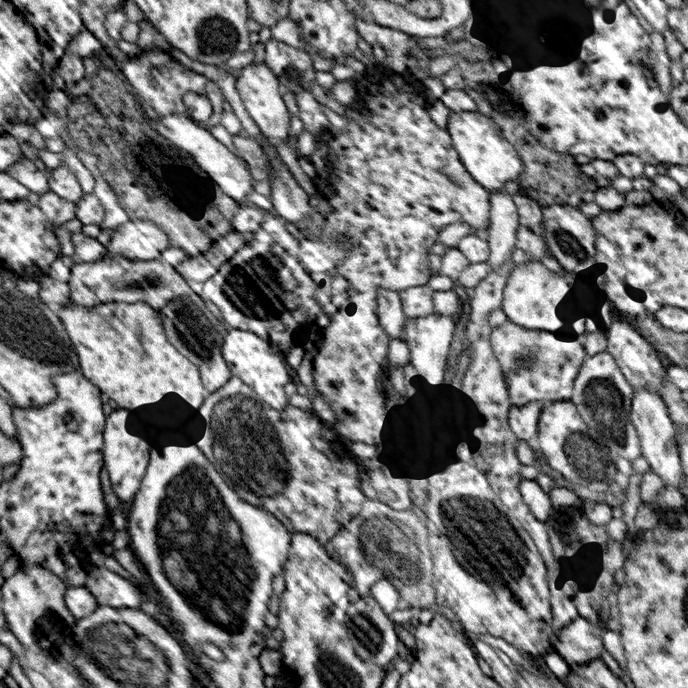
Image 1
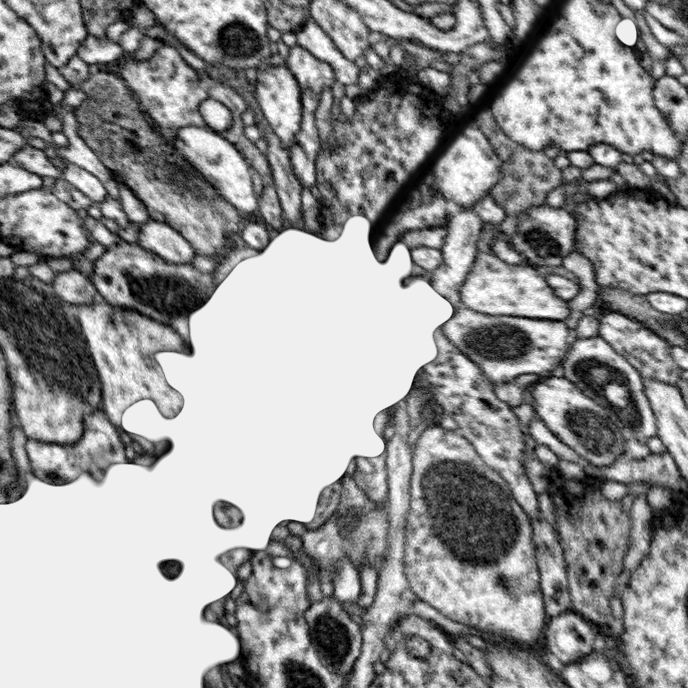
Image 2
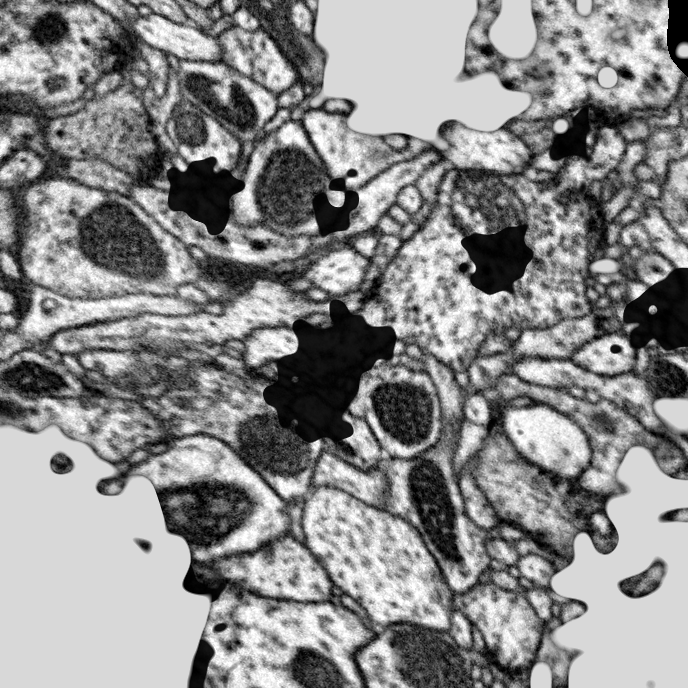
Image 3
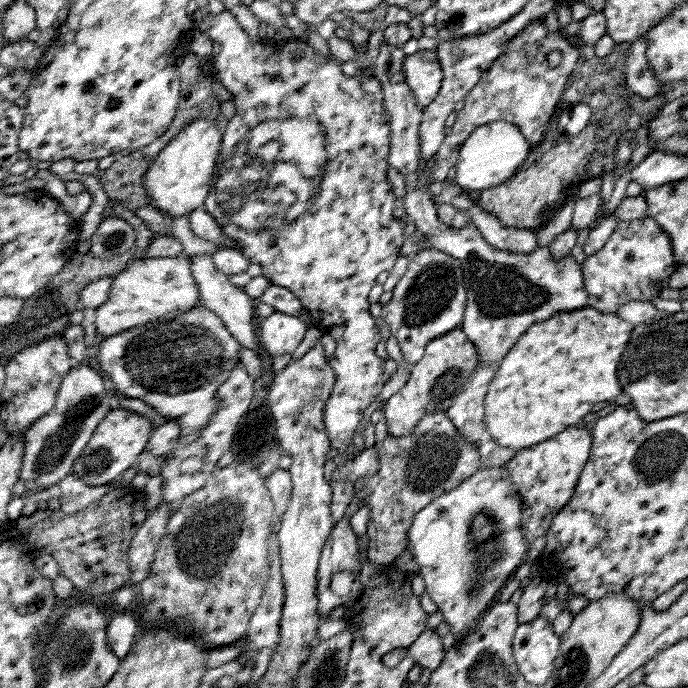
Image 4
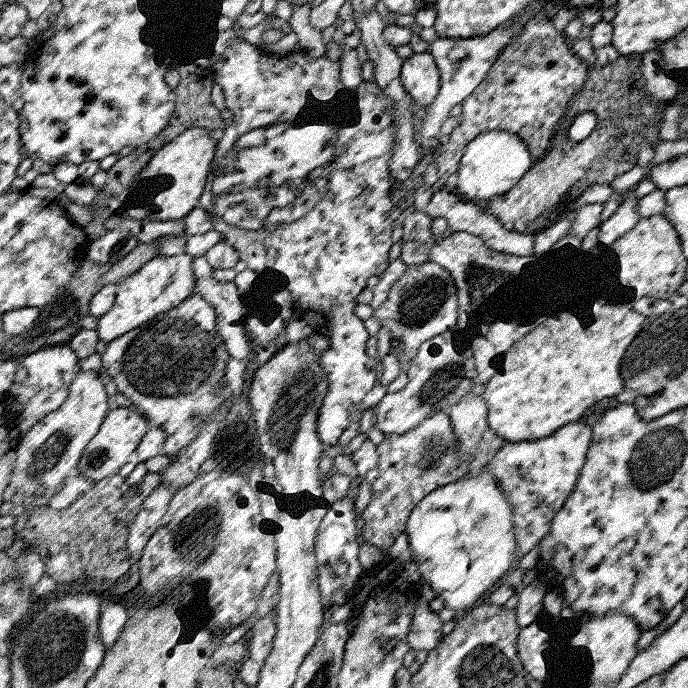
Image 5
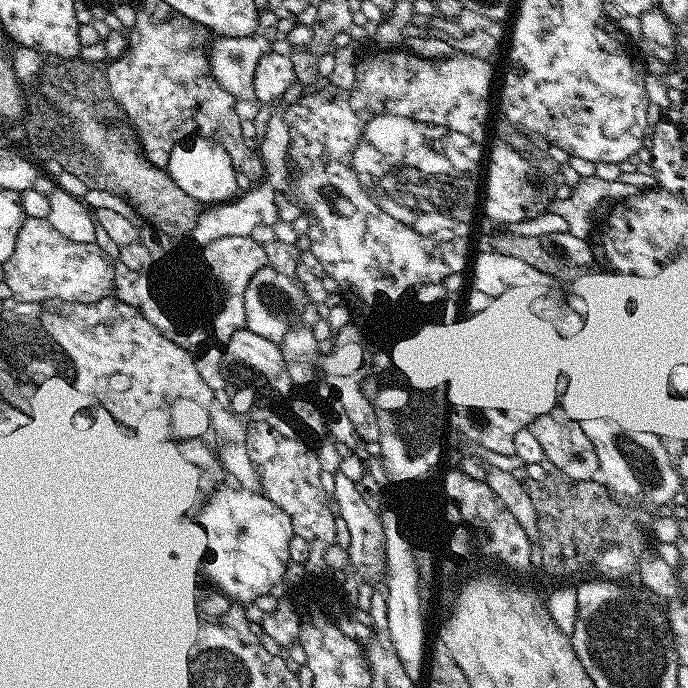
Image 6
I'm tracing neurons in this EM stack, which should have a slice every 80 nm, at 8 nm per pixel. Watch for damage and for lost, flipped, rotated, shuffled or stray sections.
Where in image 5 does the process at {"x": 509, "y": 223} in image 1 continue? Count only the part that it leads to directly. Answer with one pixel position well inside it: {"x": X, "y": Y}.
{"x": 223, "y": 297}

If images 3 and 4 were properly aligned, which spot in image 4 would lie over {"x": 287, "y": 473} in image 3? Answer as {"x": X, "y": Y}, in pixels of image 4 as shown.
{"x": 459, "y": 456}

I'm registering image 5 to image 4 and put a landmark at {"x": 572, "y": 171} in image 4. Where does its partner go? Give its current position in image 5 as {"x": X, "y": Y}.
{"x": 580, "y": 175}

